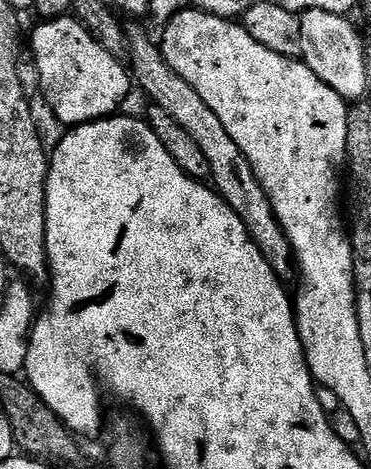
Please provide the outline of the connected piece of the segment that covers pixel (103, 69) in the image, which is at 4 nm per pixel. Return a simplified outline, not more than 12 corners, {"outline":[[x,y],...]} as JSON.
{"outline":[[73,17],[30,35],[38,83],[67,128],[109,119],[132,75]]}

